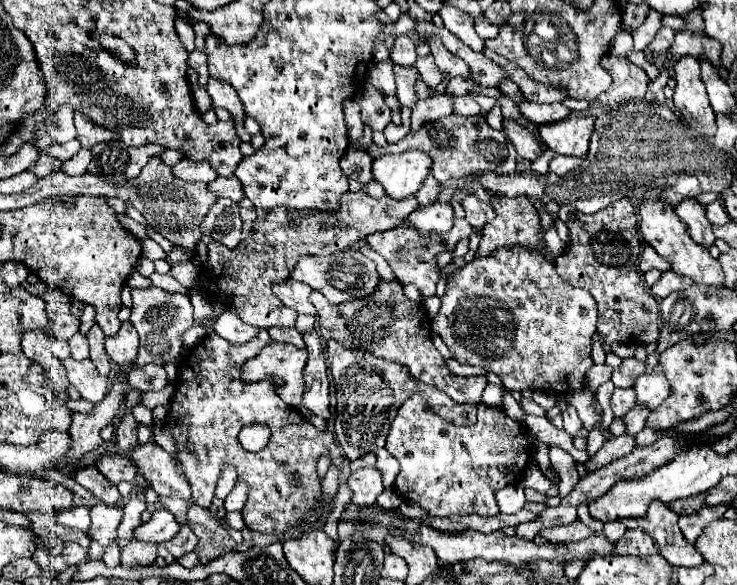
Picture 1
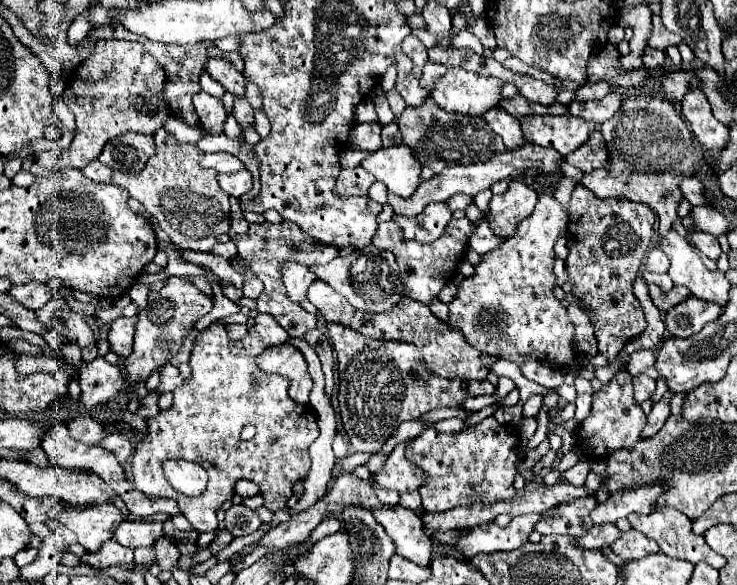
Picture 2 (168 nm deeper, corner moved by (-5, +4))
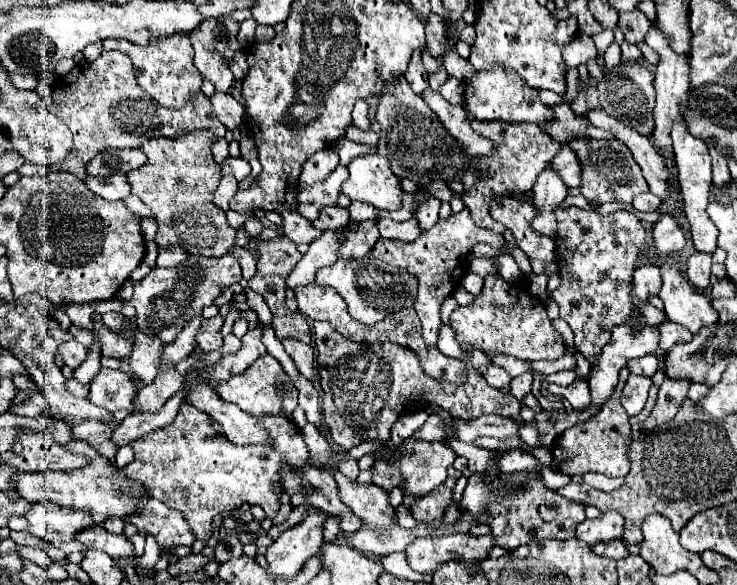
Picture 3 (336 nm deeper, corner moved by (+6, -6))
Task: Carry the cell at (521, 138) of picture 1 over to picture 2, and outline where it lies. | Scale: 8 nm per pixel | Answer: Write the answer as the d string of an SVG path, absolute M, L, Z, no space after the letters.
M491 109L487 113L481 115L489 127L503 137L503 143L507 149L517 149L519 145L523 145L523 133L521 133L521 125L519 125L519 119L511 117L509 113L505 111L499 111L499 109Z

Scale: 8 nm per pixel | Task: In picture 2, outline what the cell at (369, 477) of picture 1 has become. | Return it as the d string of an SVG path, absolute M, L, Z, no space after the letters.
M405 443L397 445L393 453L389 455L385 467L381 473L375 473L371 481L379 485L381 489L393 489L393 491L415 491L423 483L423 473L415 469L407 457L405 457Z

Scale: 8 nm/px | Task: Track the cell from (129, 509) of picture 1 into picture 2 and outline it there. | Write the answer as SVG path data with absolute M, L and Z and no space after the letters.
M107 541L107 543L103 543L103 547L97 553L87 553L83 557L83 561L87 561L89 565L97 565L97 567L109 567L109 565L127 567L127 563L133 561L133 549Z

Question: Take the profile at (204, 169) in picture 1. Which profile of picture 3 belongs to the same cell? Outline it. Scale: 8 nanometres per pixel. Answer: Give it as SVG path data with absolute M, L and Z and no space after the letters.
M230 157L222 163L222 173L224 175L234 175L238 181L244 181L250 175L250 163L242 157L238 157L238 159Z

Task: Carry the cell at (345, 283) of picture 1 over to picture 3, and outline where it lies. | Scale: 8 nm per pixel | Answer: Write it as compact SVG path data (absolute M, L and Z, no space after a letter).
M370 257L338 259L334 265L320 269L316 275L316 281L322 285L330 285L340 295L344 295L350 315L366 325L374 325L390 313L412 307L416 301L416 287L418 287L416 277L412 273Z

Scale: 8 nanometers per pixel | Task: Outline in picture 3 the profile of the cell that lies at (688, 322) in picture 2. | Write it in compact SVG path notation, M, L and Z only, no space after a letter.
M666 321L660 325L660 341L658 341L658 347L668 353L676 343L688 343L692 341L692 333L688 329L684 329L682 325L678 323L672 323L672 321Z

